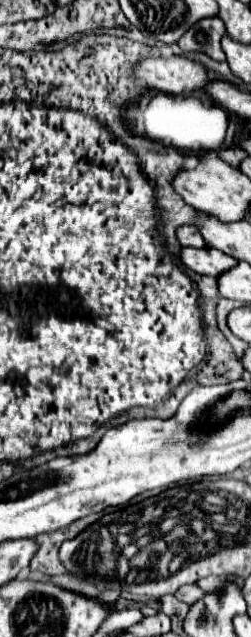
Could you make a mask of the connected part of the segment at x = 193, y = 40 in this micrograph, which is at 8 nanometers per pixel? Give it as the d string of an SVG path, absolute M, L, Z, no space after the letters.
M206 17L198 21L186 35L178 41L182 51L202 51L216 61L226 61L224 51L220 47L222 37L226 35L224 23L218 17Z

